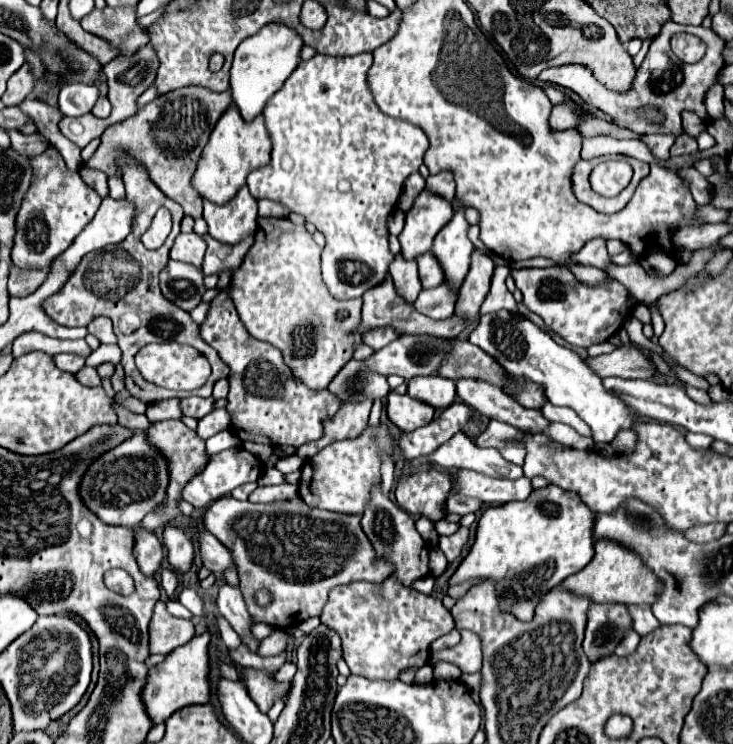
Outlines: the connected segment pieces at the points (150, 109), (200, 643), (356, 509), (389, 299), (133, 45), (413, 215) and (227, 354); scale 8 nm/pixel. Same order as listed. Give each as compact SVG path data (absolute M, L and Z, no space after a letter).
M181 87L177 91L171 91L169 95L161 95L149 105L145 105L133 117L107 127L105 133L101 135L99 149L85 163L85 167L107 173L107 151L129 149L145 165L153 183L167 197L177 201L185 209L185 215L197 219L203 215L203 205L201 195L193 191L193 171L197 171L201 151L209 141L209 135L217 119L229 105L231 105L229 91L213 93L203 87Z
M205 631L195 635L187 645L177 647L167 655L163 663L149 669L149 679L143 689L143 701L153 723L163 723L169 715L185 705L209 703L211 701L211 685L209 685L209 641L211 633Z
M379 423L377 427L367 425L357 439L343 439L327 445L303 465L299 481L299 497L309 507L347 515L363 515L371 499L373 487L381 483L383 457L387 455L393 459L395 447L397 447L395 439L389 427L383 423Z
M391 277L385 279L385 283L369 289L363 295L363 315L361 315L361 335L371 329L381 329L381 327L393 327L397 335L433 335L433 337L443 337L443 339L455 339L463 333L463 321L459 317L449 317L445 321L433 321L419 311L415 311L413 305L409 305L405 299L401 299L393 287Z
M95 9L81 21L81 27L111 43L115 49L119 49L121 57L133 55L149 41L147 33L137 25L135 9Z
M423 189L415 199L411 211L407 211L405 229L399 235L401 253L405 259L415 259L427 253L433 245L433 237L447 225L453 217L451 201L433 195L433 191Z
M221 291L217 299L211 301L209 315L201 325L201 337L231 369L227 411L231 413L233 431L241 441L265 443L271 447L299 447L323 435L323 421L337 413L341 401L329 389L309 391L309 387L305 387L305 383L301 383L293 371L285 367L277 347L253 339L249 331L245 331L245 325L241 323L237 309L227 293Z

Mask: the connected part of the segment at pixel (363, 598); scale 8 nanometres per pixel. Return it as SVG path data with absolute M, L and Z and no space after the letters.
M391 576L378 586L360 581L335 587L323 607L321 623L339 633L351 673L369 679L397 679L401 669L423 667L429 661L429 645L455 629L441 599L403 587Z

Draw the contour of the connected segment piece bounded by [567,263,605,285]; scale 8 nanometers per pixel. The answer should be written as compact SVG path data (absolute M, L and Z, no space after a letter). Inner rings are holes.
M569 263L567 267L569 267L569 269L575 273L575 277L577 277L577 279L581 279L583 283L587 281L589 285L597 285L597 281L601 281L601 279L605 277L605 273L603 273L601 269L597 269L597 267L591 267L591 265Z

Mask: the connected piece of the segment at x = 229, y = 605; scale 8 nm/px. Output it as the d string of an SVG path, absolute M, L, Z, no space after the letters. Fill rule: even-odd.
M223 585L219 589L219 597L217 597L217 607L219 607L219 613L231 623L231 627L235 629L235 633L239 635L241 643L251 651L251 653L257 653L257 647L259 647L259 639L255 639L255 635L251 633L251 625L253 625L253 619L245 607L245 601L243 601L243 595L239 589L233 589L231 585Z

